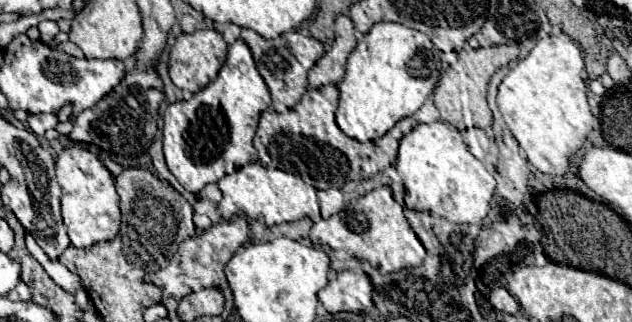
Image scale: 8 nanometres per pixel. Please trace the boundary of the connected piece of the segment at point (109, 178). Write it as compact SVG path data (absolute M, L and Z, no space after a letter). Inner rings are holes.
M75 145L67 147L57 157L57 183L61 185L61 211L67 225L69 239L75 247L91 247L101 241L111 241L121 225L119 195L115 191L113 175L87 149Z

